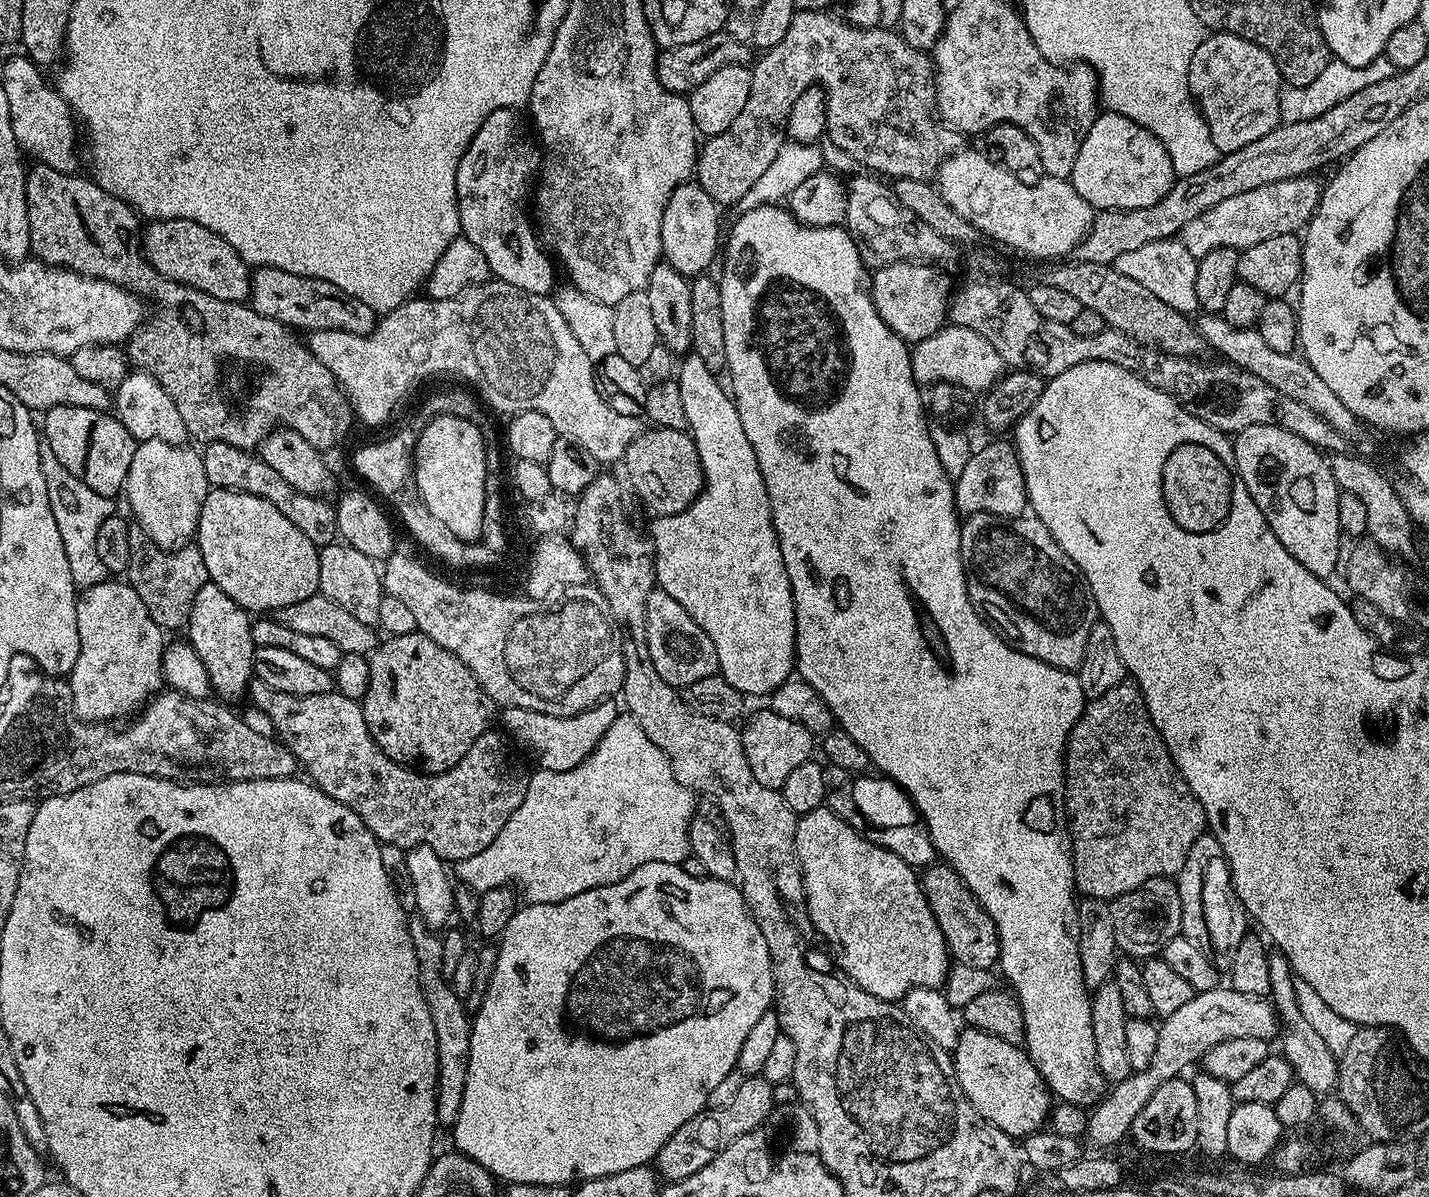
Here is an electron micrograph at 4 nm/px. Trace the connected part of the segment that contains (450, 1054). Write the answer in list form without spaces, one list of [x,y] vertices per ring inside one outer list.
[[[418,918],[409,919],[408,929],[414,942],[414,958],[418,958],[418,974],[426,1006],[430,1010],[430,1022],[434,1022],[434,1038],[438,1046],[438,1078],[436,1079],[437,1125],[455,1125],[462,1110],[462,1094],[466,1090],[466,1070],[472,1022],[465,1008],[465,1001],[454,994],[449,977],[442,974],[442,939],[429,930]]]

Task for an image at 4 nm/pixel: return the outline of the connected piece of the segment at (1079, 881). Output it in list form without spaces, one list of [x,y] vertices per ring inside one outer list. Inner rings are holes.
[[[1135,683],[1119,684],[1114,686],[1114,690],[1106,690],[1106,694],[1102,694],[1102,698],[1088,700],[1084,705],[1083,714],[1070,730],[1068,744],[1064,748],[1064,811],[1068,822],[1068,835],[1072,837],[1072,869],[1074,870],[1072,883],[1075,891],[1081,897],[1090,900],[1111,902],[1117,900],[1122,894],[1142,886],[1142,882],[1150,882],[1154,878],[1175,877],[1186,862],[1186,854],[1190,854],[1190,846],[1194,846],[1198,837],[1205,835],[1208,819],[1202,802],[1198,798],[1194,798],[1194,790],[1190,790],[1190,786],[1186,786],[1186,778],[1182,778],[1178,766],[1170,758],[1170,750],[1166,746],[1162,734],[1158,734],[1158,730],[1152,725],[1152,719],[1146,710],[1144,696]]]

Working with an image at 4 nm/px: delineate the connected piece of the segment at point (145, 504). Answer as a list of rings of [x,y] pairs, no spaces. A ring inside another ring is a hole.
[[[157,440],[139,441],[124,483],[123,495],[128,496],[131,519],[146,530],[155,544],[169,550],[183,548],[195,537],[202,502],[210,491],[200,452],[188,447]]]

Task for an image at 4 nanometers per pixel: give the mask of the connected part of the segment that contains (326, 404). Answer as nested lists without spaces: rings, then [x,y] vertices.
[[[39,162],[27,169],[24,189],[31,255],[52,268],[69,268],[81,276],[119,284],[156,303],[157,312],[153,316],[151,313],[136,333],[128,337],[126,355],[139,371],[150,373],[160,382],[162,390],[174,398],[174,406],[178,406],[178,414],[182,414],[189,437],[204,444],[226,442],[230,446],[256,450],[275,428],[283,426],[302,434],[310,446],[321,450],[334,447],[351,430],[354,409],[344,389],[336,383],[334,374],[318,362],[307,343],[299,340],[300,336],[293,329],[273,318],[263,317],[247,303],[210,298],[210,294],[159,276],[144,257],[138,235],[142,220],[136,209],[102,190],[95,179],[80,175],[54,170]]]

